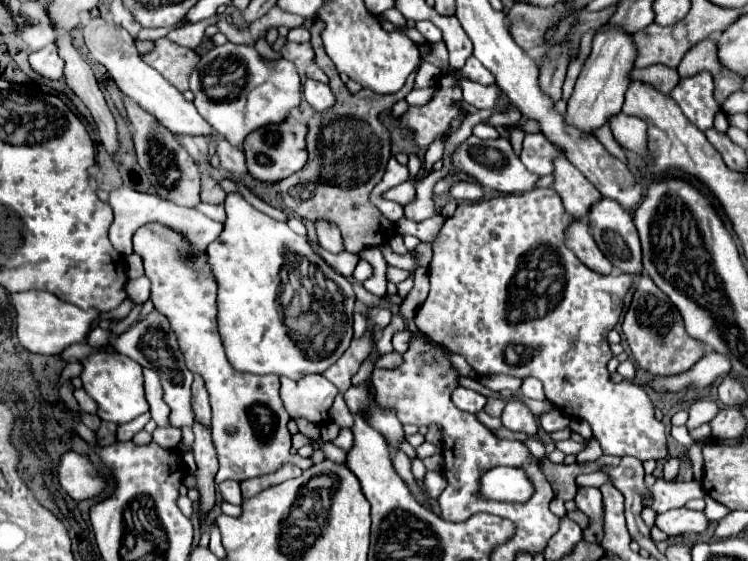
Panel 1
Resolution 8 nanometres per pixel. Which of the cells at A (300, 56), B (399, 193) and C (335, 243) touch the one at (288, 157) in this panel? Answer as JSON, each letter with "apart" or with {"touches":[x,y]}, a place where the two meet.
{"A":"apart","B":"apart","C":"apart"}

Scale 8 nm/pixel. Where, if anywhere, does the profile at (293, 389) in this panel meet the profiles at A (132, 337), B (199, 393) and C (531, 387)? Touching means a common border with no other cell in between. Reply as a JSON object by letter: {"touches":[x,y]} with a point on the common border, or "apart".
{"A":"apart","B":"apart","C":"apart"}

